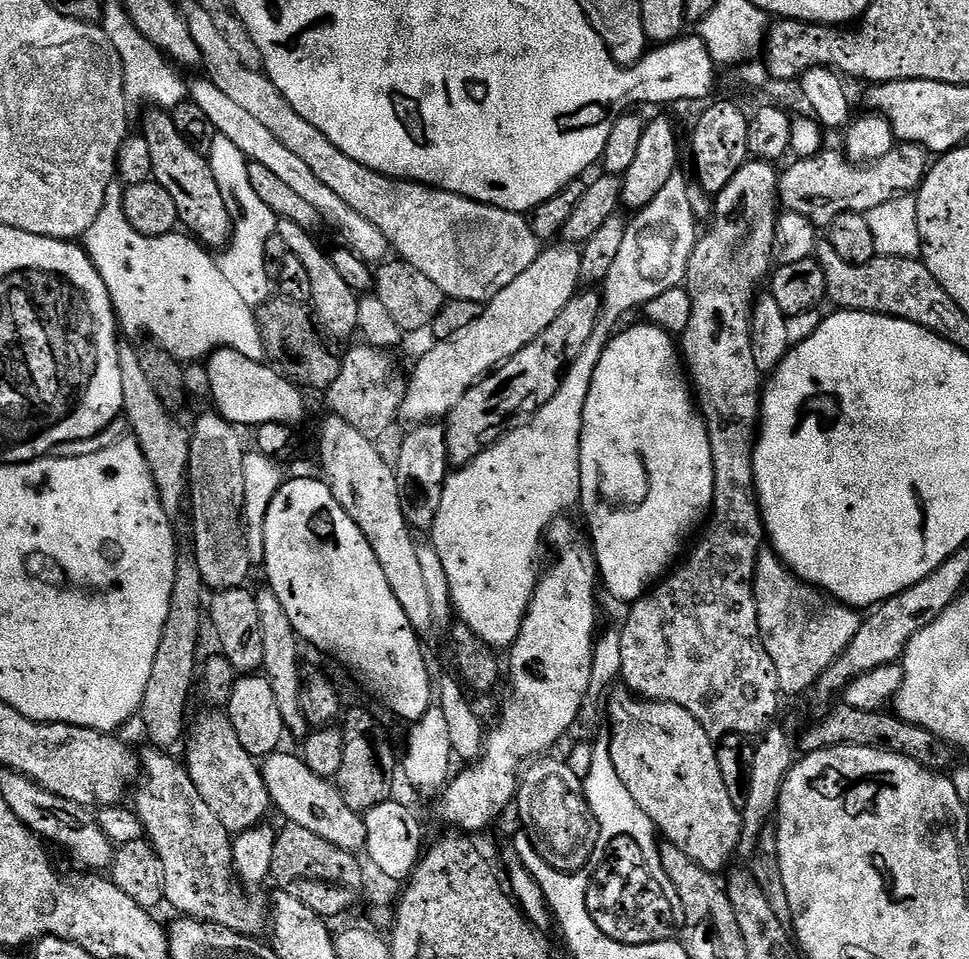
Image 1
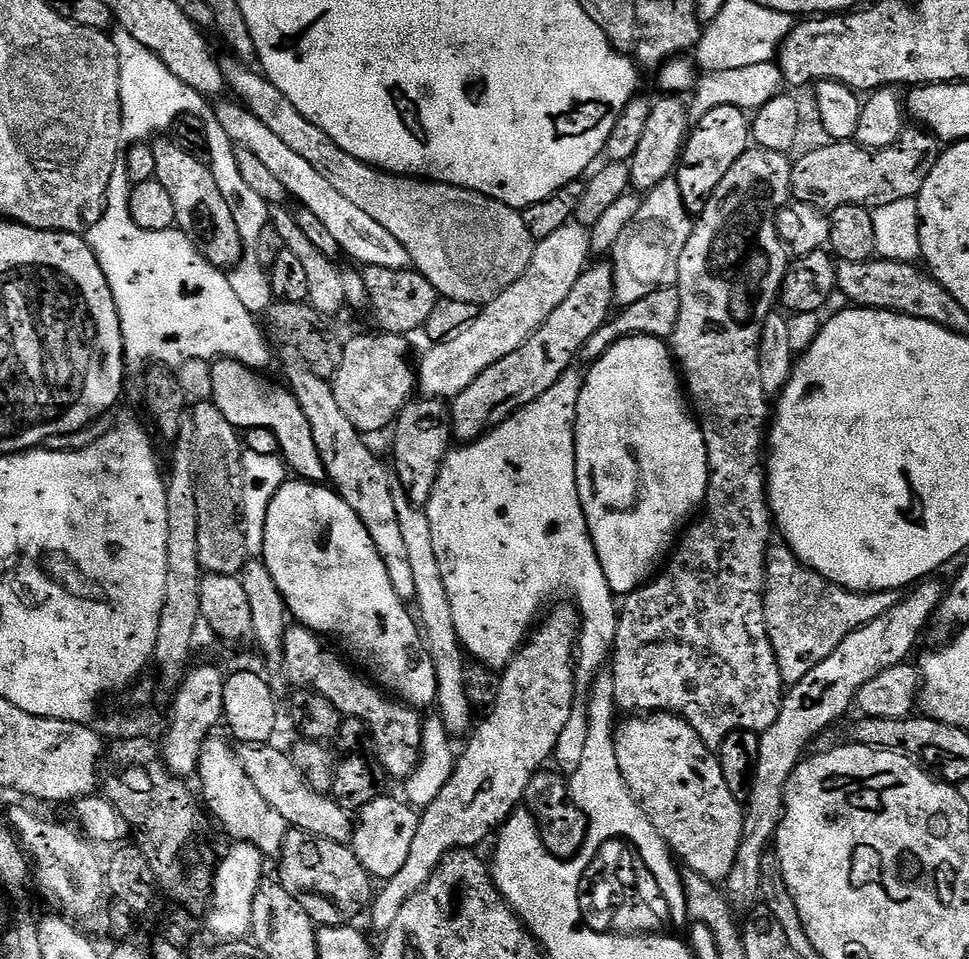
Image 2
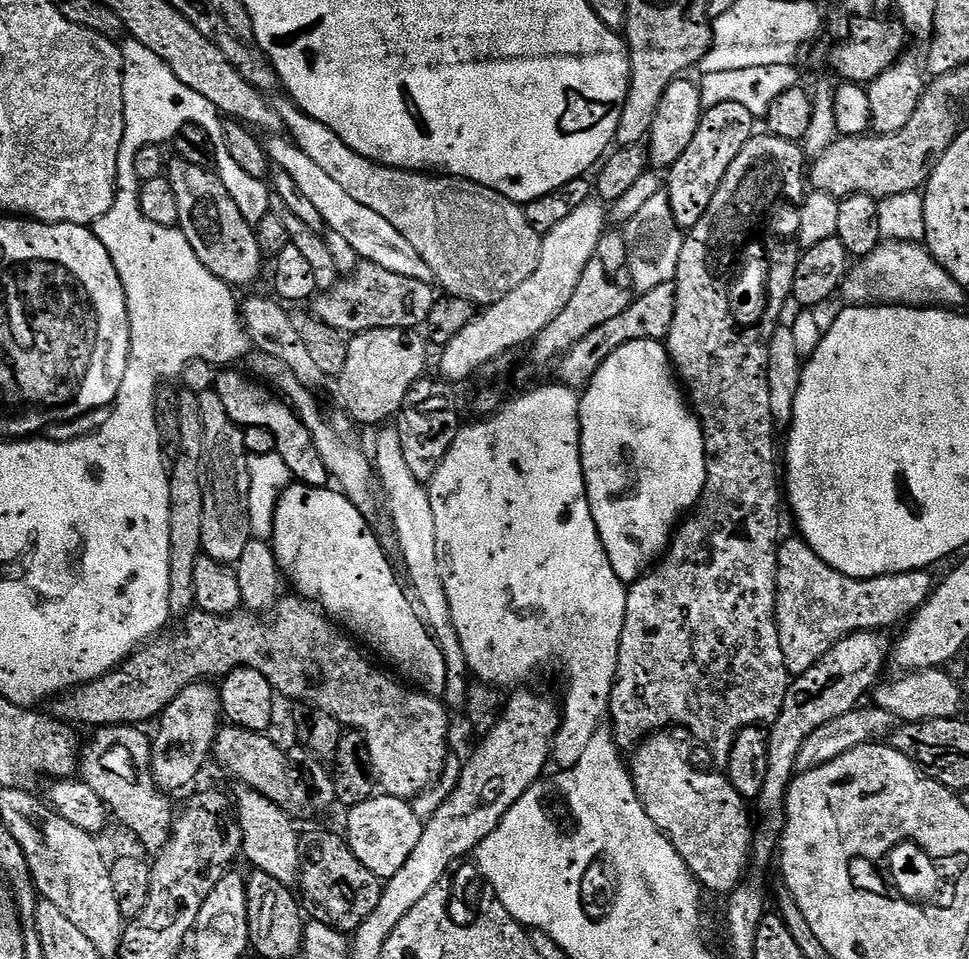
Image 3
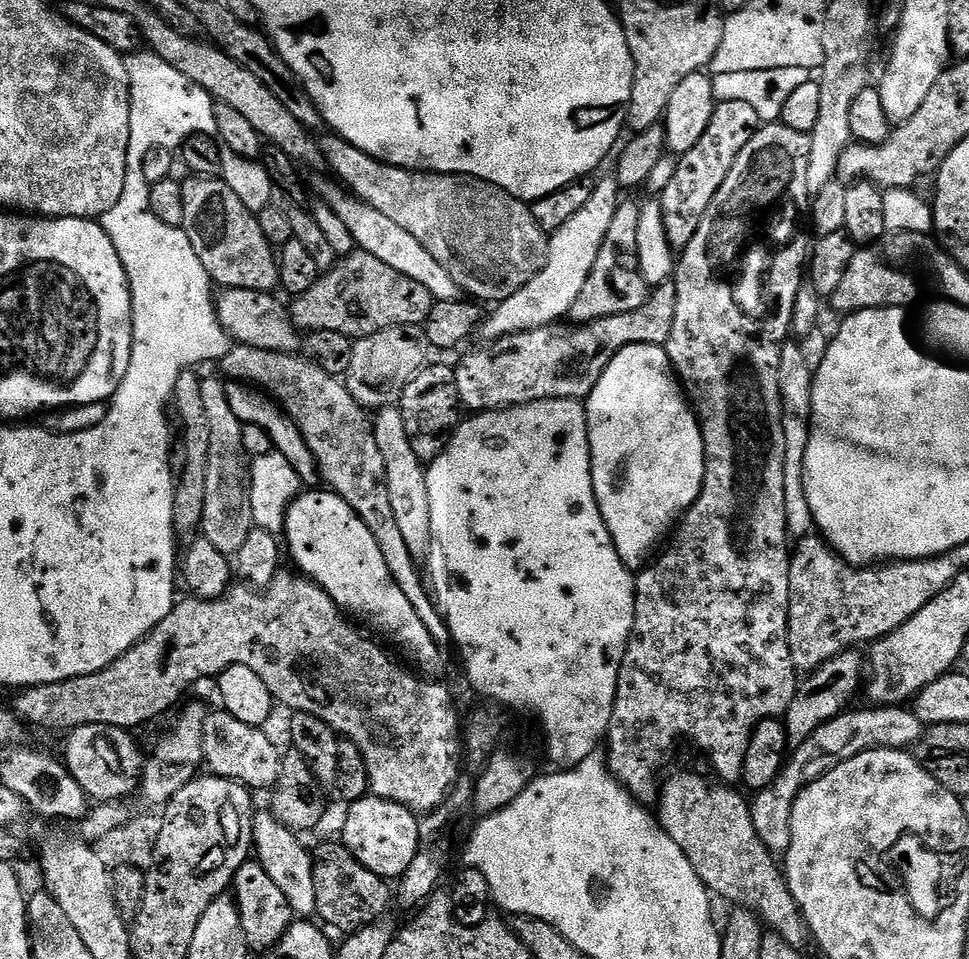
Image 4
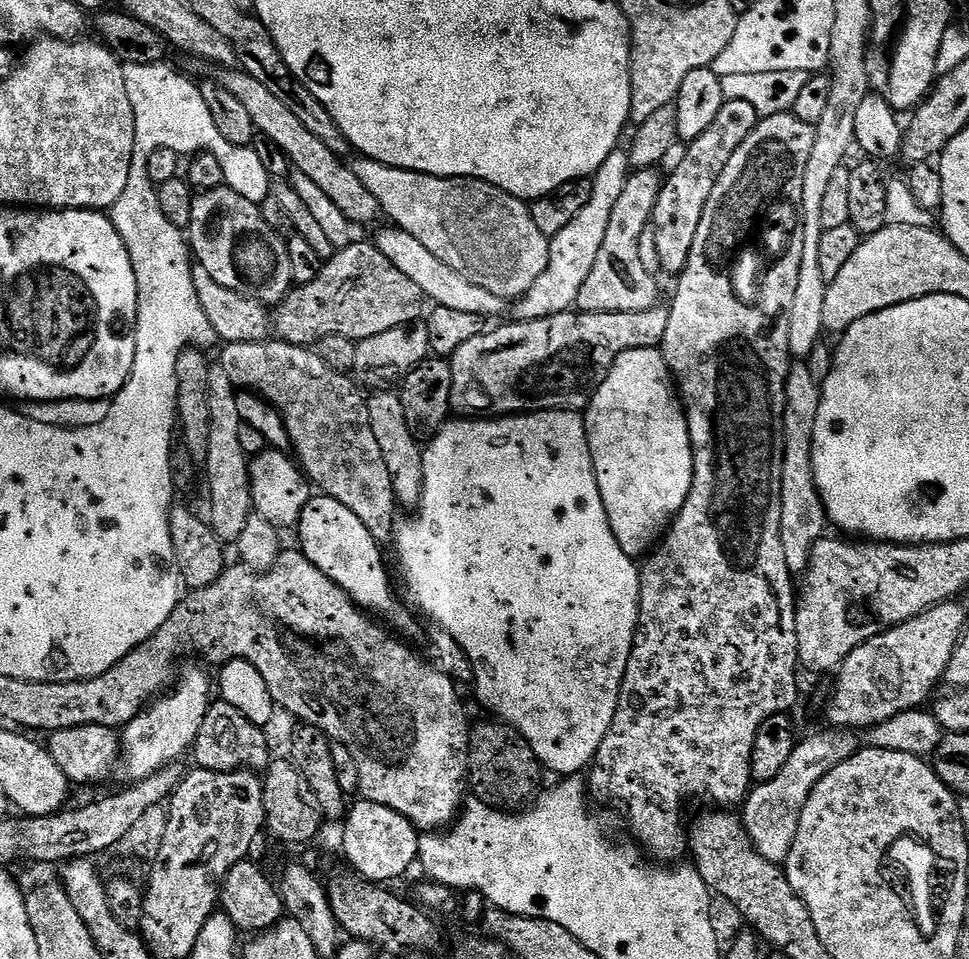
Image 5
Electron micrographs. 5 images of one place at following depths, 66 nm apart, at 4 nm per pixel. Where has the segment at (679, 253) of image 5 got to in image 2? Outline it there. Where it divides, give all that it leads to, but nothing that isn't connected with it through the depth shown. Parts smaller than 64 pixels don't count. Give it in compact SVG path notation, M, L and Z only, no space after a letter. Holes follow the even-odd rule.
M722 105L712 109L701 120L695 121L694 127L689 131L687 141L684 145L683 157L674 173L674 177L681 188L681 196L684 199L684 205L688 210L703 209L708 197L713 196L718 191L722 178L742 158L742 154L747 152L752 140L752 125L747 111L738 106Z

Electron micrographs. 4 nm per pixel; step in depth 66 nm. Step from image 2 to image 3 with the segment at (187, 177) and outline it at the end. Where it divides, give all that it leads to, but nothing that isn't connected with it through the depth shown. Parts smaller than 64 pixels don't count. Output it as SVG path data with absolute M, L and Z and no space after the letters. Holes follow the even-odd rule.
M176 158L167 165L166 179L174 186L174 198L178 201L179 229L190 242L194 254L218 277L223 284L252 284L260 276L260 267L266 258L260 252L253 225L242 218L242 210L230 198L226 186L222 186L215 171L199 168L190 162Z

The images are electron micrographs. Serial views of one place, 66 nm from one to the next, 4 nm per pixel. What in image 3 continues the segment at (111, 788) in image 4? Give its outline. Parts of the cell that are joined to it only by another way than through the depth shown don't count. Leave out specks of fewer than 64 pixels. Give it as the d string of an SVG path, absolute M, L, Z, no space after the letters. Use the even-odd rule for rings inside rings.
M105 726L91 733L92 741L85 743L80 757L78 776L101 798L113 817L133 832L148 854L159 854L169 842L174 823L174 808L167 795L156 786L150 757L152 740L136 726Z

